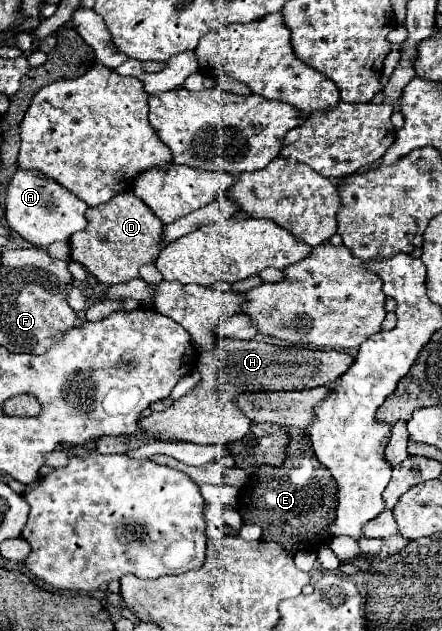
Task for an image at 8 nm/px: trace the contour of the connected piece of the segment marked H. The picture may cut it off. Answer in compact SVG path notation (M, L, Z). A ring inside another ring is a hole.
M219 338L213 350L198 355L196 368L201 372L201 382L193 390L175 400L171 408L141 418L141 434L101 436L95 440L95 450L99 454L123 454L129 448L135 448L135 444L141 446L153 438L193 444L229 444L241 440L249 432L251 422L237 410L237 406L233 406L233 398L237 394L251 390L305 390L315 386L329 386L341 374L345 374L351 364L353 356L341 350L307 350L297 346L281 348L259 340Z

